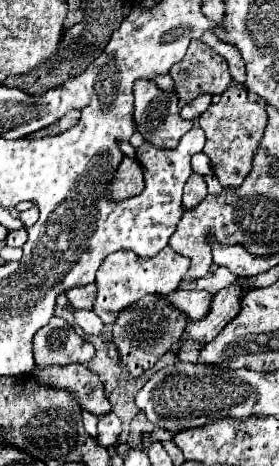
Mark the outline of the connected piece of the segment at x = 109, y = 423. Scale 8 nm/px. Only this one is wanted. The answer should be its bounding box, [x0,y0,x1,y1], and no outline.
[98,412,122,448]

